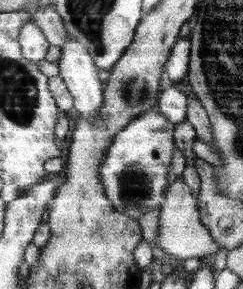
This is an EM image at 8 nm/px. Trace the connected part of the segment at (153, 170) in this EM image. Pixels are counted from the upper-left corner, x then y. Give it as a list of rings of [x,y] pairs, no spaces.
[[[153,108],[142,112],[114,137],[101,165],[100,175],[107,196],[119,212],[139,220],[145,212],[160,210],[174,147],[173,135],[174,123]]]

